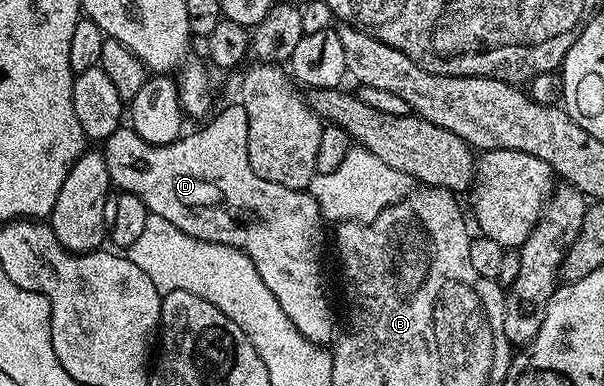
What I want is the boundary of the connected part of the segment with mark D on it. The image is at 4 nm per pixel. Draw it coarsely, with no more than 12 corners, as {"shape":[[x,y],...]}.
{"shape":[[239,101],[171,144],[129,125],[109,182],[249,255],[295,329],[334,338],[323,218],[263,181]]}

